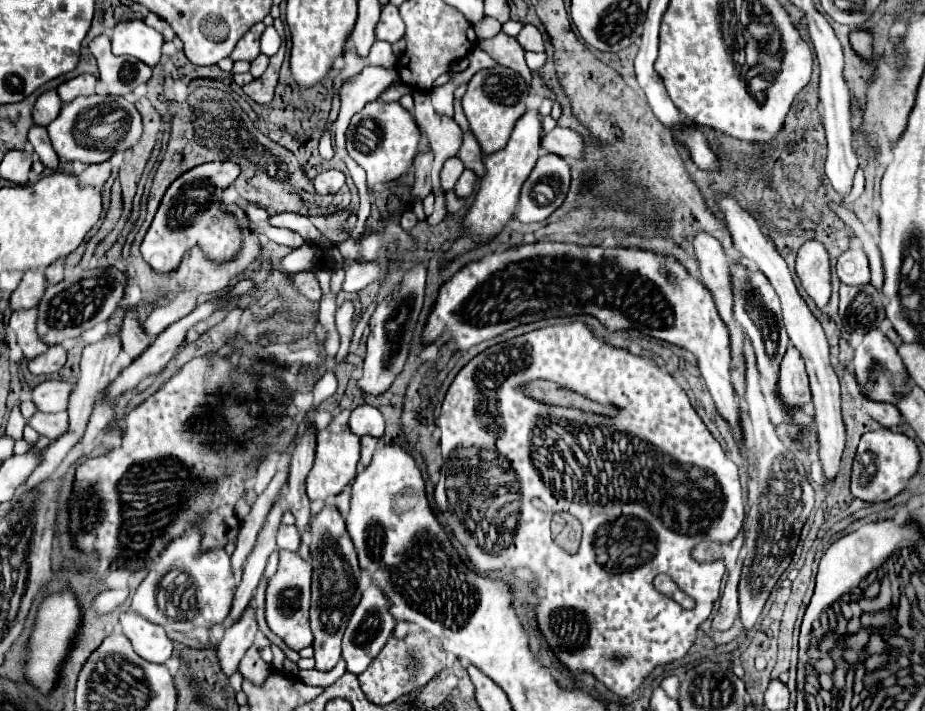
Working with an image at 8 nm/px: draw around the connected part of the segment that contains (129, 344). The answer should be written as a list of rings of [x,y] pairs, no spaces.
[[[127,309],[119,337],[121,337],[123,351],[131,357],[131,361],[137,359],[137,357],[149,347],[147,337],[145,337],[145,333],[141,331],[141,325],[137,323],[137,311],[135,311],[135,309]]]

